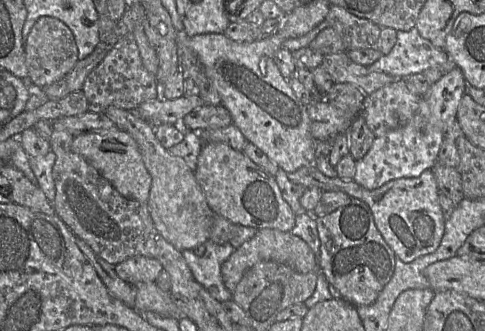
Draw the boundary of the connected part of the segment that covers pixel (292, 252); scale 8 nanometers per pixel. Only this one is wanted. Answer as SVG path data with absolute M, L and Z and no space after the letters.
M260 229L249 241L235 249L230 257L225 260L220 270L220 280L230 294L232 294L244 273L261 261L274 261L291 267L294 271L306 274L319 272L318 260L308 245L291 232L282 232L276 229Z

